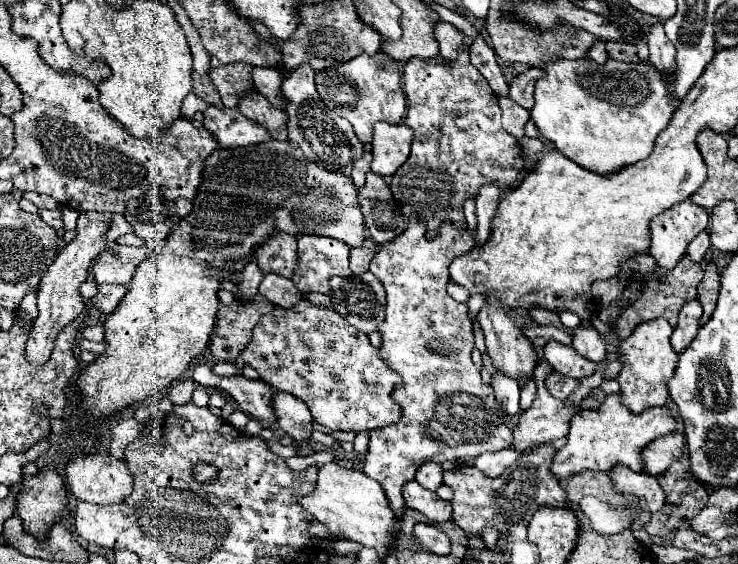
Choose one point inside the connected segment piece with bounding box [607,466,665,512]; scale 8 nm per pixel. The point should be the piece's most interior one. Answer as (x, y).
(641, 485)

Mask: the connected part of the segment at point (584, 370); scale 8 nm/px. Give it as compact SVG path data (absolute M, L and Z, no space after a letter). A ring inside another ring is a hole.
M551 340L543 348L543 356L555 372L569 376L569 378L575 378L575 380L581 380L581 378L591 376L595 372L595 362L581 358L571 346L563 346L555 340Z

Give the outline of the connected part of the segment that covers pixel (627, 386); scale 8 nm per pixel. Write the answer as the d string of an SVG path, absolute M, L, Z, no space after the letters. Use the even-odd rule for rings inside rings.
M657 318L651 322L639 324L633 334L621 342L621 372L617 376L621 384L621 396L623 404L629 406L635 414L643 412L651 406L663 406L667 402L669 390L667 380L675 374L679 354L671 346L671 334L673 328L665 318Z

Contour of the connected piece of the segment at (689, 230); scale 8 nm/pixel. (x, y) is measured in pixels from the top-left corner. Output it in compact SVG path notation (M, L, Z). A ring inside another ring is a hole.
M687 198L651 220L649 254L657 260L661 270L671 270L685 254L689 242L707 226L709 212Z

